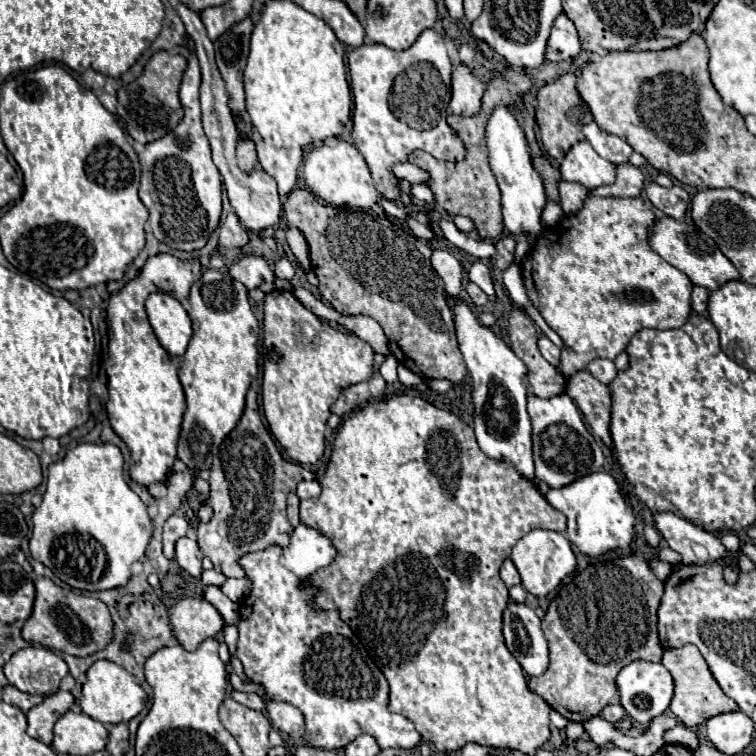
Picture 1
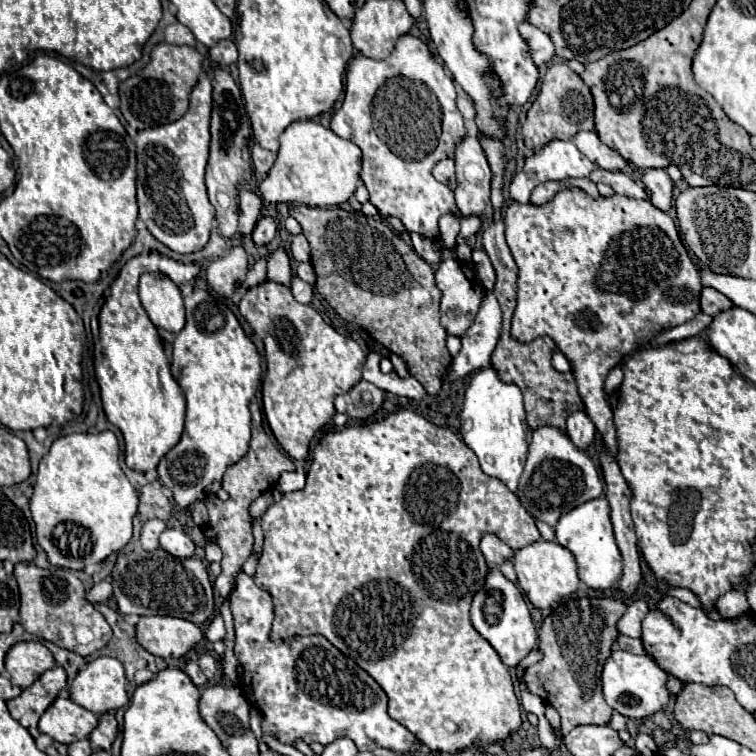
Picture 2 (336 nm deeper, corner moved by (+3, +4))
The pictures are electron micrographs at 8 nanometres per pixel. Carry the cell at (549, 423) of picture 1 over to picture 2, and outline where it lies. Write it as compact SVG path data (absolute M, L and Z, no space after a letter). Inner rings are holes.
M543 425L533 431L529 457L519 481L517 497L535 519L541 519L551 527L555 527L561 515L565 515L567 511L589 499L599 497L601 493L603 493L603 483L599 479L593 461L585 455L585 451L573 447L573 441L563 429L555 425Z

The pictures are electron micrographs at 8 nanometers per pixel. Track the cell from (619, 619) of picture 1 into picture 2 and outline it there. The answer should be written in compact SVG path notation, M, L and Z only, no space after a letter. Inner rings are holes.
M569 597L561 601L541 623L539 647L543 649L545 657L523 671L523 683L533 695L541 697L543 703L559 711L563 735L567 735L577 725L605 725L613 715L613 709L605 703L601 695L601 667L611 655L611 647L617 643L617 621L623 617L625 609L625 601L617 597Z

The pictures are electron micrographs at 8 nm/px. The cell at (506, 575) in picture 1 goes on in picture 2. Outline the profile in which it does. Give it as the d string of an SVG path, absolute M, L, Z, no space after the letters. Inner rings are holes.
M485 535L485 537L481 539L481 551L483 551L489 567L499 567L501 563L513 559L513 549L507 547L507 545L505 545L499 537L495 537L495 535Z

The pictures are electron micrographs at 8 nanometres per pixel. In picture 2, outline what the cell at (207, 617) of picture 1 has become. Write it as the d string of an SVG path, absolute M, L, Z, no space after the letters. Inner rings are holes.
M169 615L141 617L137 623L137 641L153 655L179 659L203 639L197 623Z

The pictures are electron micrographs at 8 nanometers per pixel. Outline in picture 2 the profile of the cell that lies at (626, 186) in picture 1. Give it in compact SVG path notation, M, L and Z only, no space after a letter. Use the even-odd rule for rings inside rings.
M595 169L591 173L591 177L595 183L605 183L609 185L615 193L619 195L627 195L627 197L637 197L637 199L647 199L647 191L643 187L639 187L631 177L627 177L621 171L605 171L605 169Z

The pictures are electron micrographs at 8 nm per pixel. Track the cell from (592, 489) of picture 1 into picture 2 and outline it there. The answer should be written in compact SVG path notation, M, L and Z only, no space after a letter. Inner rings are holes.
M605 495L591 499L589 503L581 503L581 507L575 507L573 511L565 513L557 525L557 543L567 547L579 567L579 579L587 583L593 589L609 589L615 581L621 577L621 553L615 543L611 515L609 515L609 501Z

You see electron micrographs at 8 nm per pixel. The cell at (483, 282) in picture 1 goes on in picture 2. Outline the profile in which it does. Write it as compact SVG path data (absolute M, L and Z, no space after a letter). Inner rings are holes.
M485 291L481 309L473 321L473 325L463 333L461 351L453 359L449 371L443 375L443 381L465 379L467 375L489 367L491 351L497 345L501 333L501 305L493 291Z

